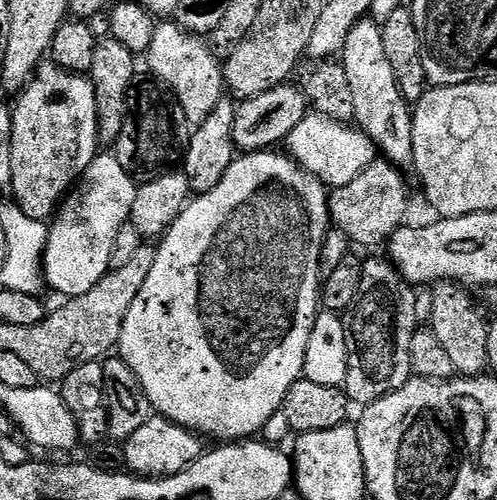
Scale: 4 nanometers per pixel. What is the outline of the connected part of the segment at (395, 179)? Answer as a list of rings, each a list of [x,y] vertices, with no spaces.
[[[377,159],[364,174],[354,178],[347,186],[331,191],[329,208],[330,219],[351,245],[363,244],[366,248],[374,248],[377,244],[385,245],[397,228],[403,227],[408,210],[408,190],[404,175],[392,163],[385,159]]]

